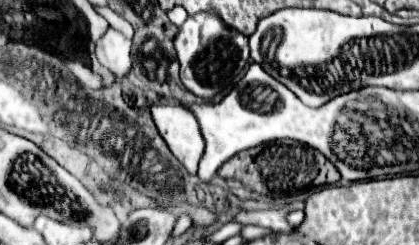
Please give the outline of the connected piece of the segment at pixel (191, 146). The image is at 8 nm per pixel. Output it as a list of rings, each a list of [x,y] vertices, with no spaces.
[[[152,105],[150,113],[168,149],[188,169],[188,173],[194,175],[204,149],[204,141],[194,115],[182,105]]]

